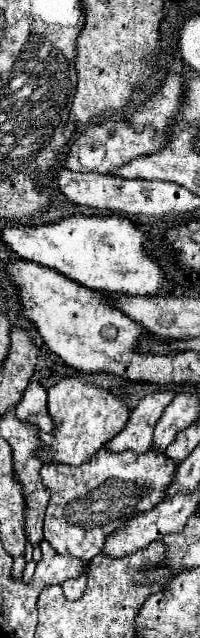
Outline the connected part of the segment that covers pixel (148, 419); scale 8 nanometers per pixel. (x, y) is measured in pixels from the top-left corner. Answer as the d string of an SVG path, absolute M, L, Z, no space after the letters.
M157 390L145 396L131 412L127 426L105 446L113 452L123 452L123 450L145 452L153 442L155 424L161 418L163 410L173 400L173 396L175 396L173 390Z

